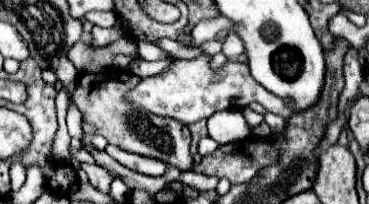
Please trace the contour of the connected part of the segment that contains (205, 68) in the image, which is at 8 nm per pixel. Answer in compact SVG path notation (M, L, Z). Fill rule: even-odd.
M199 54L199 58L195 58L195 60L175 60L161 74L143 78L129 92L129 98L131 98L131 102L143 106L145 110L149 110L153 114L175 118L183 124L191 124L191 122L209 118L217 110L237 110L237 108L241 110L241 108L249 106L251 102L259 102L261 106L265 106L265 110L275 112L275 114L283 116L285 120L291 116L291 110L287 108L287 104L281 98L273 96L263 86L259 86L259 82L253 80L249 66L245 62L225 62L225 66L221 70L213 72L209 68L209 56L203 56L203 54Z

